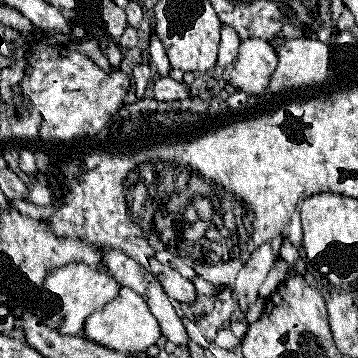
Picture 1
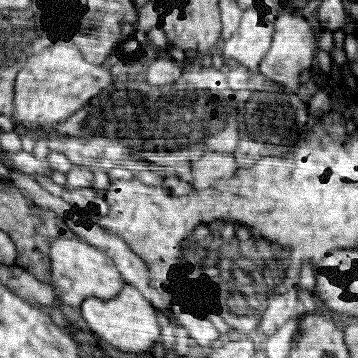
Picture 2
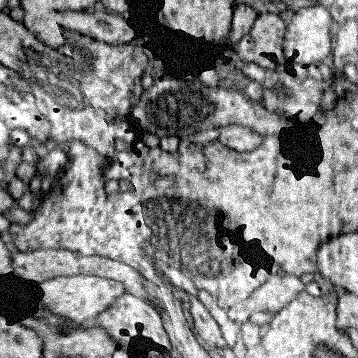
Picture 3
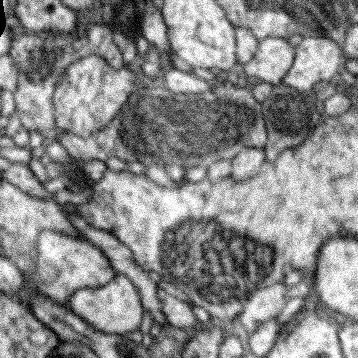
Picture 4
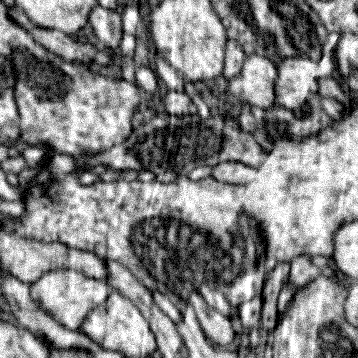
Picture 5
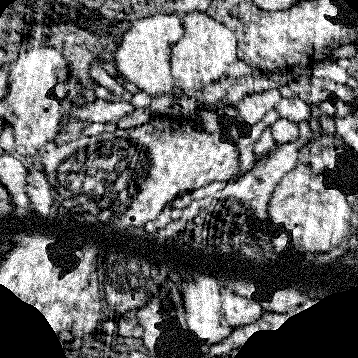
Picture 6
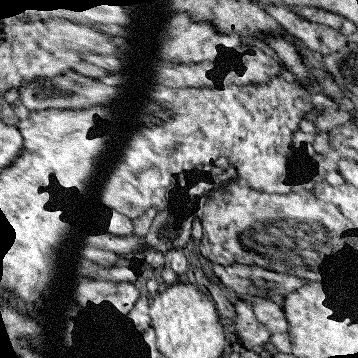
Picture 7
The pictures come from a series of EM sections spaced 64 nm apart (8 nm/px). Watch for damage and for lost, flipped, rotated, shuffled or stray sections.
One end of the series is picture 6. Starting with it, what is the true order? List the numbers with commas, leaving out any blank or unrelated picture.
6, 2, 4, 1, 5, 3, 7

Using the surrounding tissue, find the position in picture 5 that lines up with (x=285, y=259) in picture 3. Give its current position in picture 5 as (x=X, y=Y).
(x=303, y=247)

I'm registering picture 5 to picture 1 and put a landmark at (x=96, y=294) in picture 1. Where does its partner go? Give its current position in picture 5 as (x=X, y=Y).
(x=86, y=293)

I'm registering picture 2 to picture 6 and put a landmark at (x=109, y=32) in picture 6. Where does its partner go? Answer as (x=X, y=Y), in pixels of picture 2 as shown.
(x=136, y=357)

